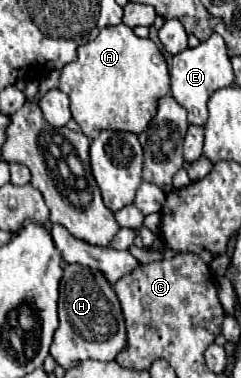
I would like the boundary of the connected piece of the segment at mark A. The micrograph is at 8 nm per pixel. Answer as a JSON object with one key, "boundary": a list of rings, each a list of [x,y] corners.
{"boundary":[[[119,23],[103,27],[93,41],[77,47],[77,61],[67,63],[59,89],[71,99],[71,113],[81,131],[95,139],[103,129],[141,133],[155,117],[159,97],[169,93],[169,71],[163,53],[151,39],[141,39]]]}

